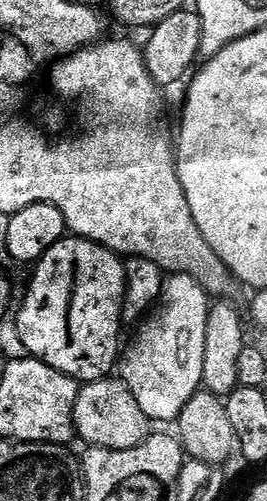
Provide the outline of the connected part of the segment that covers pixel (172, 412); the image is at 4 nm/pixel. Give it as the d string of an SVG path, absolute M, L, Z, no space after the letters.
M171 274L163 286L156 310L137 328L134 344L127 351L125 348L120 359L120 378L147 420L175 422L184 406L202 387L204 337L211 303L211 296L192 277Z

